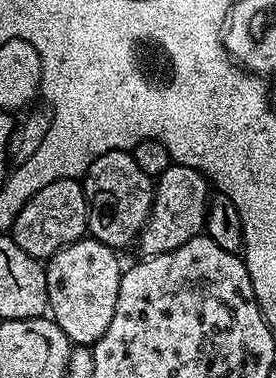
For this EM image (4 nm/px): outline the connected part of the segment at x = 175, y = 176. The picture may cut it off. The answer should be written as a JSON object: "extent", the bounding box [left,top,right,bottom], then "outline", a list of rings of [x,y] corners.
{"extent":[137,162,209,257],"outline":[[[173,162],[154,181],[154,185],[151,216],[137,237],[137,245],[144,257],[165,254],[169,250],[177,250],[177,246],[185,246],[185,242],[204,231],[207,223],[209,182],[197,170]]]}

